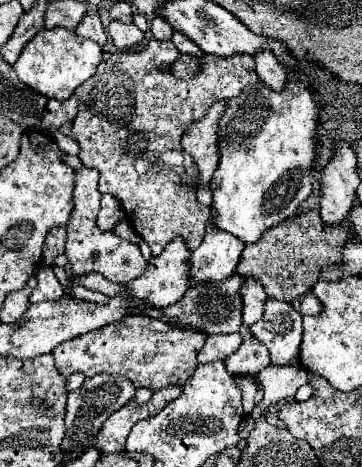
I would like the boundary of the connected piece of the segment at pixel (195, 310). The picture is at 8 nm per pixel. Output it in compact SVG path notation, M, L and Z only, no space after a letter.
M232 275L230 279L226 279L222 283L206 283L206 285L202 283L200 287L194 285L186 291L184 299L162 309L162 313L178 319L180 323L186 323L186 325L192 325L200 331L206 331L208 335L212 335L212 333L236 333L242 325L242 299L238 295L240 287L242 287L240 275Z

